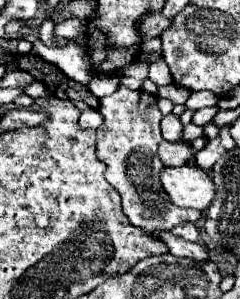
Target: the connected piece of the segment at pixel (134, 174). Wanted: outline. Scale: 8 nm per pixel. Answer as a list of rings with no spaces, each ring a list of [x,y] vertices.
[[[119,85],[113,95],[99,99],[97,111],[105,119],[97,129],[97,157],[107,163],[105,179],[119,191],[123,213],[129,217],[129,221],[135,227],[151,233],[157,229],[173,229],[185,221],[195,223],[199,217],[203,217],[203,211],[173,205],[159,183],[159,171],[163,169],[163,163],[157,157],[157,147],[163,141],[159,129],[163,115],[157,107],[157,97],[141,89],[133,91],[125,85]]]

